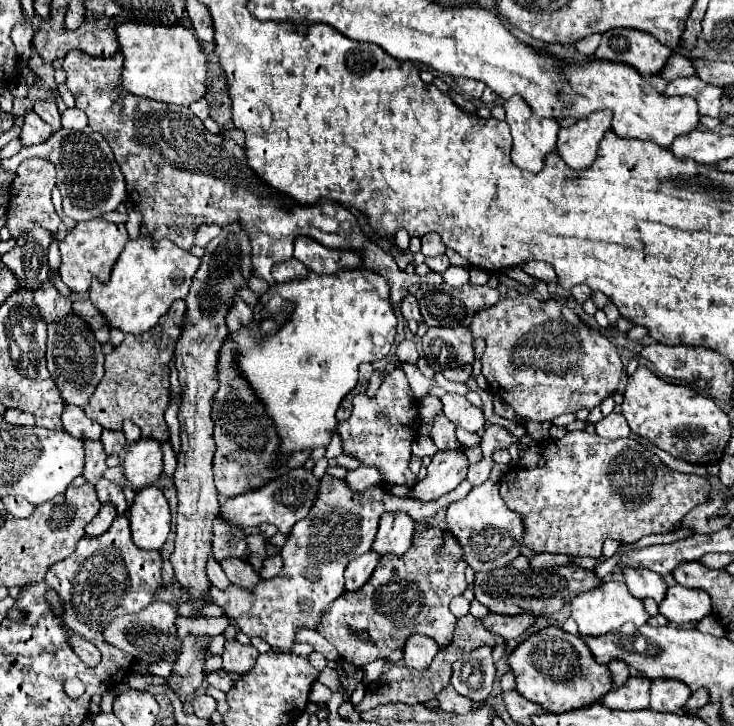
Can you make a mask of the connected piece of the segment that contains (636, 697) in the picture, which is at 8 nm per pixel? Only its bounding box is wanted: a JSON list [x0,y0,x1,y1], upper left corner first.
[601,677,649,709]

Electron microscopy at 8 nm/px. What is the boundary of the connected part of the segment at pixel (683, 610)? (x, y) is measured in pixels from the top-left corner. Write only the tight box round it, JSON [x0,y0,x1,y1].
[659,587,711,623]

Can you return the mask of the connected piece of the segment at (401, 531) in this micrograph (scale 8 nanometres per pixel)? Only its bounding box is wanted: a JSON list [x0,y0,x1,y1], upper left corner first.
[373,513,415,557]

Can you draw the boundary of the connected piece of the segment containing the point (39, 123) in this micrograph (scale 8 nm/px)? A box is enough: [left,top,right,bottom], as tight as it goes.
[19,111,53,147]

